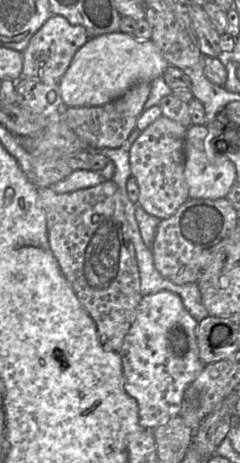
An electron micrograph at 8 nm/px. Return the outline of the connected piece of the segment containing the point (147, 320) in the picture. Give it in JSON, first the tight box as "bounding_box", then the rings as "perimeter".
{"bounding_box":[119,290,205,429],"perimeter":[[[162,290],[142,296],[131,327],[126,334],[119,355],[122,360],[124,388],[137,401],[139,424],[154,429],[179,415],[183,395],[188,386],[197,378],[205,365],[199,358],[195,330],[198,322],[185,309],[179,295]]]}

